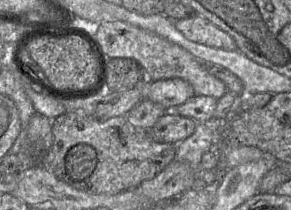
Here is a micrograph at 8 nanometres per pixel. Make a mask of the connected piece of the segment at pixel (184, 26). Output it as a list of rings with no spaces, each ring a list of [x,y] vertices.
[[[202,16],[176,20],[174,25],[186,39],[192,42],[227,51],[237,48],[234,39],[228,33]]]

